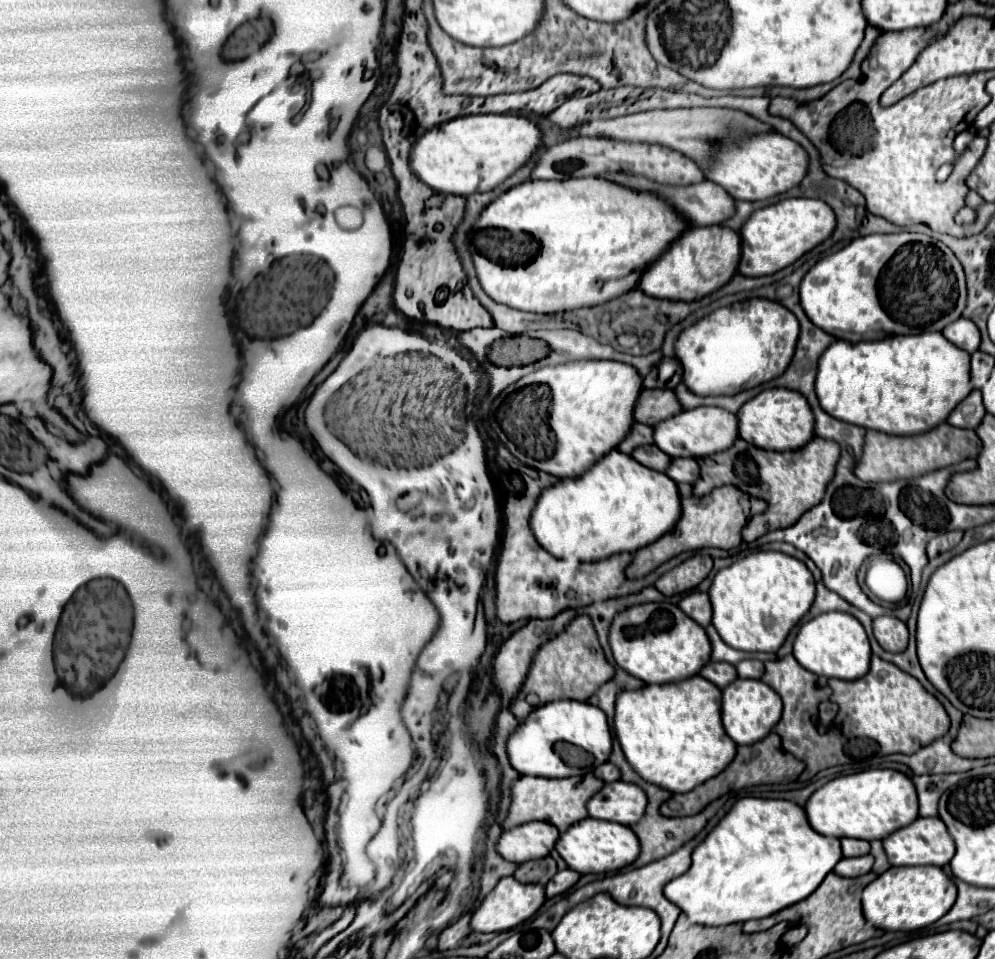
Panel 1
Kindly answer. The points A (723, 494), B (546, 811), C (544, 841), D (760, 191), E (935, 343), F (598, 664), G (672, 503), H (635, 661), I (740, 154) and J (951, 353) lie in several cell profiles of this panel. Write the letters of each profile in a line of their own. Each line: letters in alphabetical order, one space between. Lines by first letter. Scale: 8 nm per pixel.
A
B
C
D I
E J
F
G
H

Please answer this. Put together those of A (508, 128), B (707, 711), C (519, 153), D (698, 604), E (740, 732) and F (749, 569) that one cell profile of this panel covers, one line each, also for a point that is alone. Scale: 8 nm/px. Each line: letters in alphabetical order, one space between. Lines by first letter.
A C
B
D
E
F

